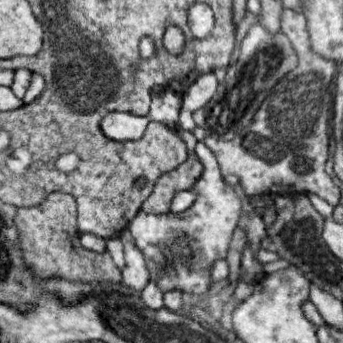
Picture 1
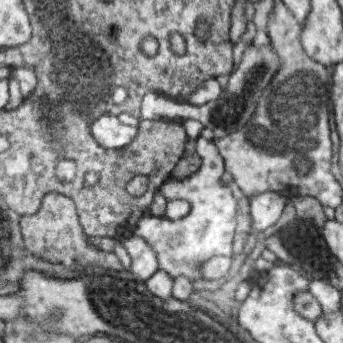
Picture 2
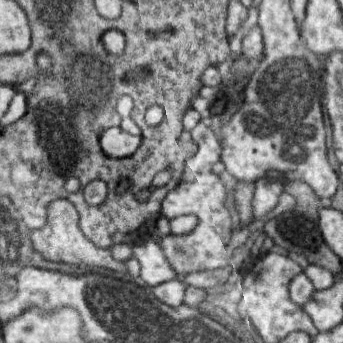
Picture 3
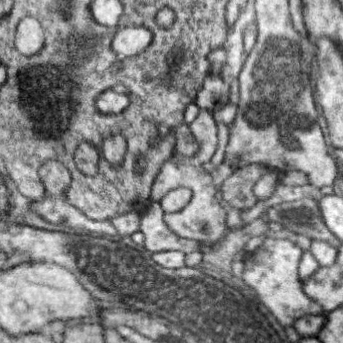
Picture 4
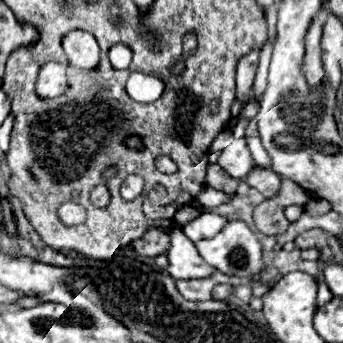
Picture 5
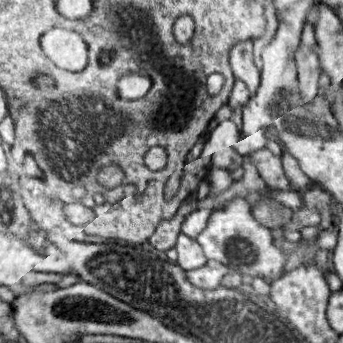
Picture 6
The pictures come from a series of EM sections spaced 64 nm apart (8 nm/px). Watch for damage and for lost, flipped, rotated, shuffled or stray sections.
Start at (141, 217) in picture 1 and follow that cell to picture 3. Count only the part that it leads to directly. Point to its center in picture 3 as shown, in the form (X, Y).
(214, 245)

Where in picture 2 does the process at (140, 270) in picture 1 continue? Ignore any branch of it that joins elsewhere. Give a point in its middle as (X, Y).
(144, 261)

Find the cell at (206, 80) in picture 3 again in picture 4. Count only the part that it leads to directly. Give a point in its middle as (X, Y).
(218, 61)

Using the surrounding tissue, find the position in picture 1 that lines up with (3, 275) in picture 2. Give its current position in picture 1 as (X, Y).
(2, 272)

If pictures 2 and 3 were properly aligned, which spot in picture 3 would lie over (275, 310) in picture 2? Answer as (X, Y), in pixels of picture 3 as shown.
(271, 299)

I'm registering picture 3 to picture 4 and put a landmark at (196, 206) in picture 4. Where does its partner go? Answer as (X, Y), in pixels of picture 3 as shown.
(208, 233)

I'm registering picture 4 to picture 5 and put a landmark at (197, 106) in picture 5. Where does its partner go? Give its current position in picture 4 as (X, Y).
(187, 53)

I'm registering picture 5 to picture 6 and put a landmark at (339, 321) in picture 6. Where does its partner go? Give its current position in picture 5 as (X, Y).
(326, 328)

